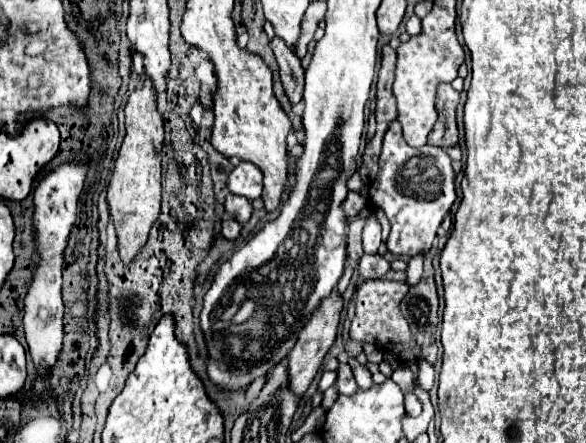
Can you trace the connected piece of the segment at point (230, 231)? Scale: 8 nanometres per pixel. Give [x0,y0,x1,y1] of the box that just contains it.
[221,217,241,239]

